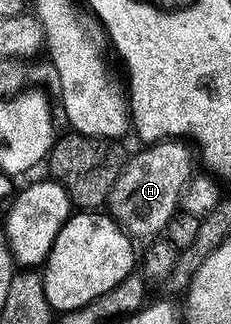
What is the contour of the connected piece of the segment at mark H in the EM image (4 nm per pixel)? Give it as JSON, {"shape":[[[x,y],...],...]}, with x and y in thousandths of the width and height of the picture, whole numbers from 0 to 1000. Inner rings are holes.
{"shape":[[[719,429],[628,454],[641,454],[628,466],[597,469],[576,491],[567,481],[541,500],[459,630],[463,660],[589,744],[641,744],[706,716],[719,691],[766,660],[788,583],[805,583],[840,537],[840,466],[810,438]]]}

